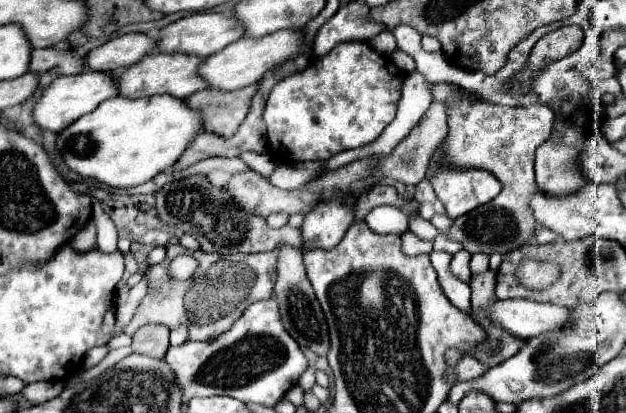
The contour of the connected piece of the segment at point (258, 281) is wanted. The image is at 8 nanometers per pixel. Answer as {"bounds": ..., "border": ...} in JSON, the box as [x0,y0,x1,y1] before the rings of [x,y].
{"bounds":[124,245,278,341],"border":[[[182,245],[166,247],[166,259],[160,265],[148,269],[148,293],[140,301],[132,321],[124,327],[126,335],[148,323],[166,325],[170,331],[178,327],[188,329],[190,341],[210,341],[220,333],[228,331],[232,323],[244,313],[244,309],[260,299],[272,297],[274,275],[278,265],[278,249],[268,253],[236,253],[236,255],[216,255],[194,251],[192,257],[198,261],[198,269],[186,281],[176,281],[168,275],[168,265],[178,255],[190,255]]]}

